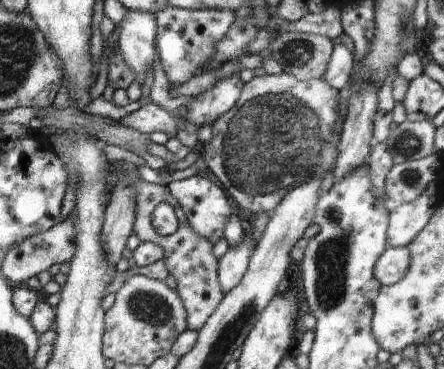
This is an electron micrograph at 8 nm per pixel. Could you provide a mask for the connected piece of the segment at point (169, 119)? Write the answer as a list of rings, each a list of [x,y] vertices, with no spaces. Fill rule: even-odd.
[[[148,102],[146,106],[128,114],[128,116],[124,116],[119,122],[122,122],[124,126],[128,126],[128,128],[134,128],[134,130],[148,135],[153,132],[176,135],[180,131],[178,122],[182,119],[181,113],[178,114],[178,118],[174,118],[174,116],[168,114],[166,108],[162,108],[156,103]]]

